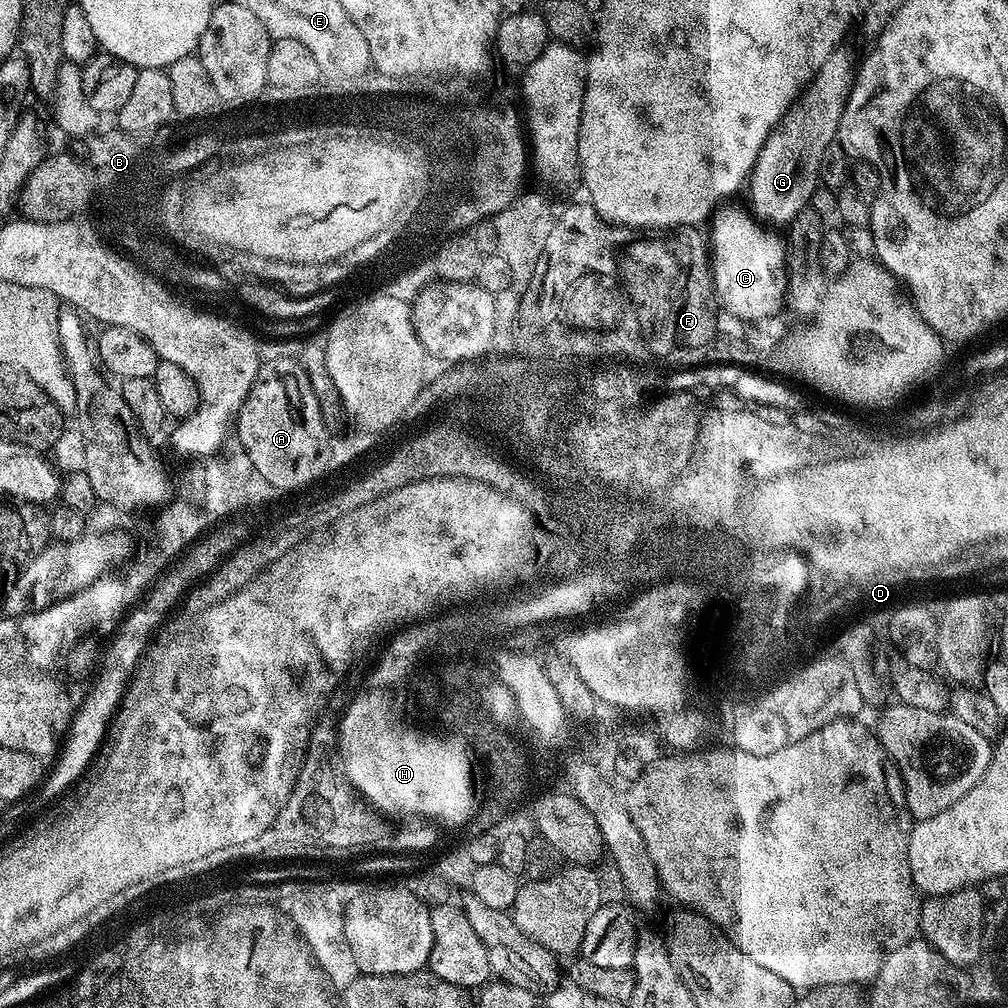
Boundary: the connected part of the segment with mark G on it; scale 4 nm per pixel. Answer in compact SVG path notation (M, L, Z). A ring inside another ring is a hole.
M837 50L830 54L830 58L822 64L822 70L812 79L802 95L792 103L788 113L778 122L778 126L774 126L762 150L758 150L756 164L752 167L752 174L746 185L749 204L747 207L751 215L765 225L787 226L791 224L797 214L809 207L812 195L818 189L822 154L826 146L837 143L842 110L848 101L848 91L852 89L852 65L850 66L842 53L843 51Z

